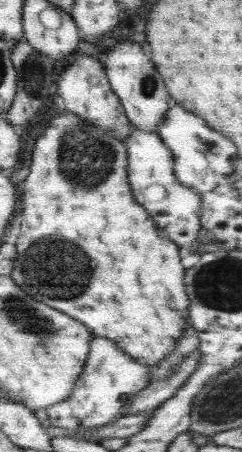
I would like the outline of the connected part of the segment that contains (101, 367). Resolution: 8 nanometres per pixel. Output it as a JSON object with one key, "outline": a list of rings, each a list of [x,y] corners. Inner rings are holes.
{"outline":[[[91,334],[89,353],[70,396],[47,409],[50,426],[61,426],[63,430],[78,430],[78,427],[87,429],[109,425],[123,417],[123,413],[127,411],[126,400],[147,388],[149,383],[150,368],[146,364],[123,353],[117,343],[113,344],[107,338],[97,338]]]}

